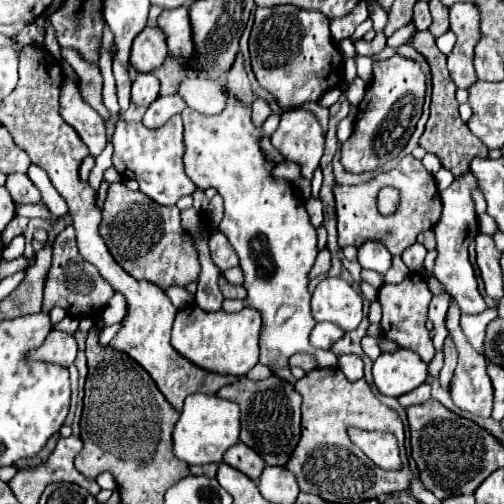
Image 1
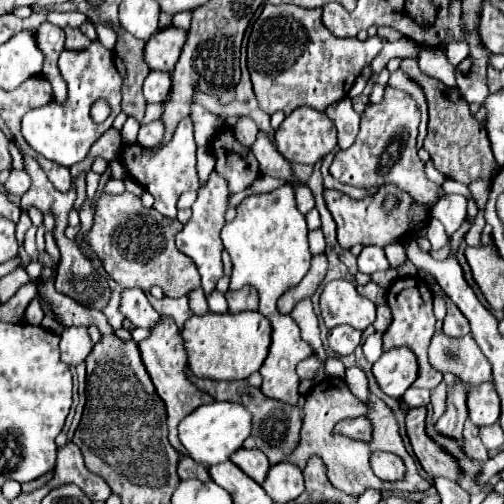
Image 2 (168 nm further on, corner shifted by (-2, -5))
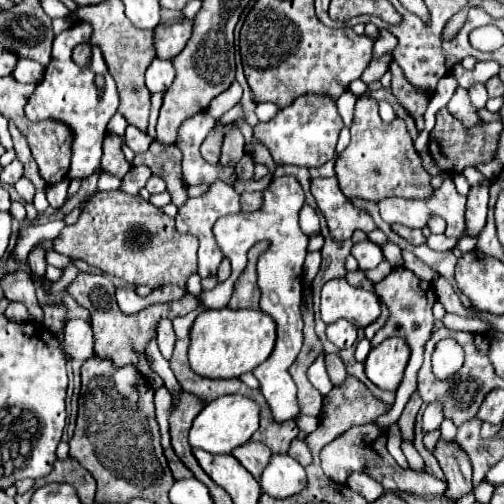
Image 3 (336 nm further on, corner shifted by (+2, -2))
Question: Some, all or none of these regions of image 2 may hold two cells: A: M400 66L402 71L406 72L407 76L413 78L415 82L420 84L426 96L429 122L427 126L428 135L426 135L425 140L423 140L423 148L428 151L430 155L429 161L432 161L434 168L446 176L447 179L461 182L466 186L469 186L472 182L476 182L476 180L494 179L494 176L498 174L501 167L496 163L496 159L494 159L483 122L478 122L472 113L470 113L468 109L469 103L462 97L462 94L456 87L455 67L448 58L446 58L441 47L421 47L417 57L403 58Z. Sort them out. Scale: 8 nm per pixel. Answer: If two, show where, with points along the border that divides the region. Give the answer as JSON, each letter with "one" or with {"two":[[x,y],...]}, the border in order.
{"A":{"two":[[417,56],[418,66],[426,74],[440,79],[447,86],[455,87]]}}

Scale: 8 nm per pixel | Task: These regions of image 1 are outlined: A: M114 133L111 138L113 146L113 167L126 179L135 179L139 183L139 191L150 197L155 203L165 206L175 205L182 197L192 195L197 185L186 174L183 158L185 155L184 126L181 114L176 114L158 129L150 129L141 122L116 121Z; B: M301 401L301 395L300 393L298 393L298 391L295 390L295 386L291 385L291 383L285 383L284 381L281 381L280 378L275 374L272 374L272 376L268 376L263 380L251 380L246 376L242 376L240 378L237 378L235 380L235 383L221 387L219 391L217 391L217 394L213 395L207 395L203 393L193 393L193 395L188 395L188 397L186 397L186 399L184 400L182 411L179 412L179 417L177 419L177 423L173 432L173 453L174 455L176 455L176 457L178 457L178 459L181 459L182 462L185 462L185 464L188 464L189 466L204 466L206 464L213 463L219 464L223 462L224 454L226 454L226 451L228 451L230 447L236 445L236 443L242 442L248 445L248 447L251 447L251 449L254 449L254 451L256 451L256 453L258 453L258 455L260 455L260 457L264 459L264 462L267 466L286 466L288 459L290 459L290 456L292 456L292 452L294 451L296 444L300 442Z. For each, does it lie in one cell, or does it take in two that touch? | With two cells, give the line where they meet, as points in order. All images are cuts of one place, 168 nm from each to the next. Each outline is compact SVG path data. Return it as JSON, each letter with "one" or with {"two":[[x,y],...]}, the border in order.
{"A":"one","B":{"two":[[216,394],[222,398],[232,400],[240,409],[239,441]]}}

